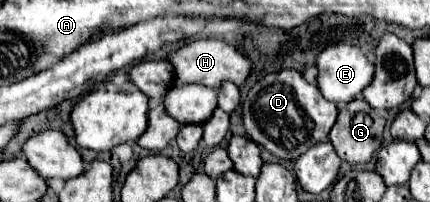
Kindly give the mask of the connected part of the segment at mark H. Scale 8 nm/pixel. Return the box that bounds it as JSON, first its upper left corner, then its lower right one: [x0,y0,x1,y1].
[166,39,250,87]

